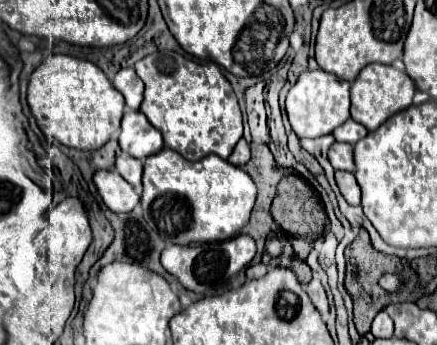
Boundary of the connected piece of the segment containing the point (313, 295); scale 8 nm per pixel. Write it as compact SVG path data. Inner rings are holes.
M314 276L310 284L306 284L306 292L308 292L308 296L310 297L310 300L312 300L312 304L317 308L318 312L326 318L329 314L328 298L326 298L326 292L324 292L324 288L322 288L318 276Z

